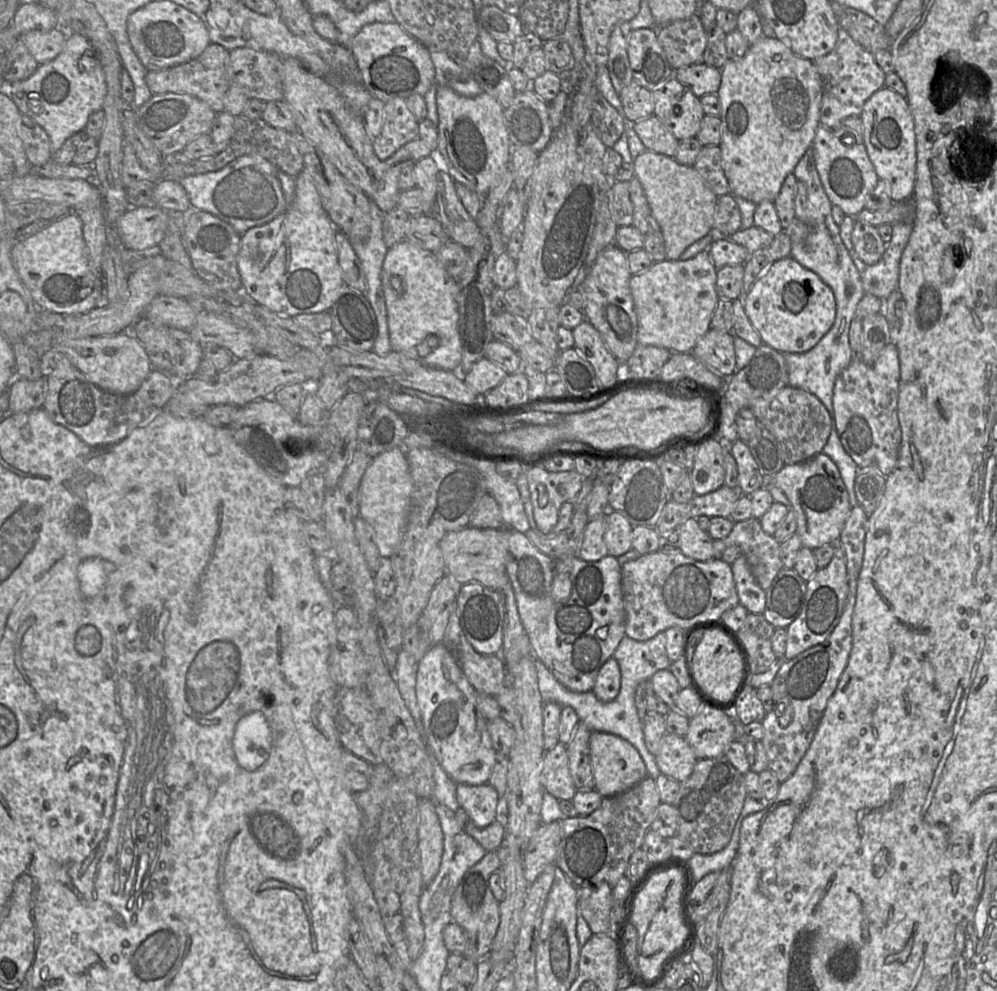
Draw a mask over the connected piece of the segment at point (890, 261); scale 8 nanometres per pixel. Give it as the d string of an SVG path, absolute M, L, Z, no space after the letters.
M897 223L892 227L892 239L886 244L882 258L860 272L865 294L882 301L898 291L900 260L912 231L912 226L906 223Z

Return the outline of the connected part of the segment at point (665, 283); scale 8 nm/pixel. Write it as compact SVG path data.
M708 251L689 260L654 262L646 271L631 275L629 286L638 321L638 344L691 353L697 341L711 329L711 319L720 299L716 280L717 268Z

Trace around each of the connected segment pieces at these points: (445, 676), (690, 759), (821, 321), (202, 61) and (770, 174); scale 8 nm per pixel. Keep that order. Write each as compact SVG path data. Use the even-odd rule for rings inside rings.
M444 644L433 645L418 662L416 695L428 745L456 784L487 784L495 750L476 699L476 691Z
M666 733L655 755L661 774L678 782L687 780L698 760L685 737Z
M791 257L774 262L756 280L744 300L745 313L763 344L784 353L812 349L831 329L836 318L832 289Z
M210 43L199 56L186 63L168 69L147 71L145 75L146 84L153 95L169 92L185 93L202 100L214 112L222 112L225 110L225 94L231 86L226 70L229 52L220 44Z
M763 35L757 39L746 55L739 60L729 59L721 70L721 85L717 92L721 103L721 142L719 148L721 150L722 168L730 186L730 195L739 196L756 205L763 201L774 202L781 191L783 183L794 169L803 155L812 148L817 128L820 125L820 106L822 101L822 82L812 59L802 58L796 55L787 45L775 37Z

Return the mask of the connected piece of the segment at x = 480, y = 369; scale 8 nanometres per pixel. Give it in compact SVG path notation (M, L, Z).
M483 357L473 364L467 374L460 374L460 378L477 396L483 396L499 385L507 375L500 365Z

